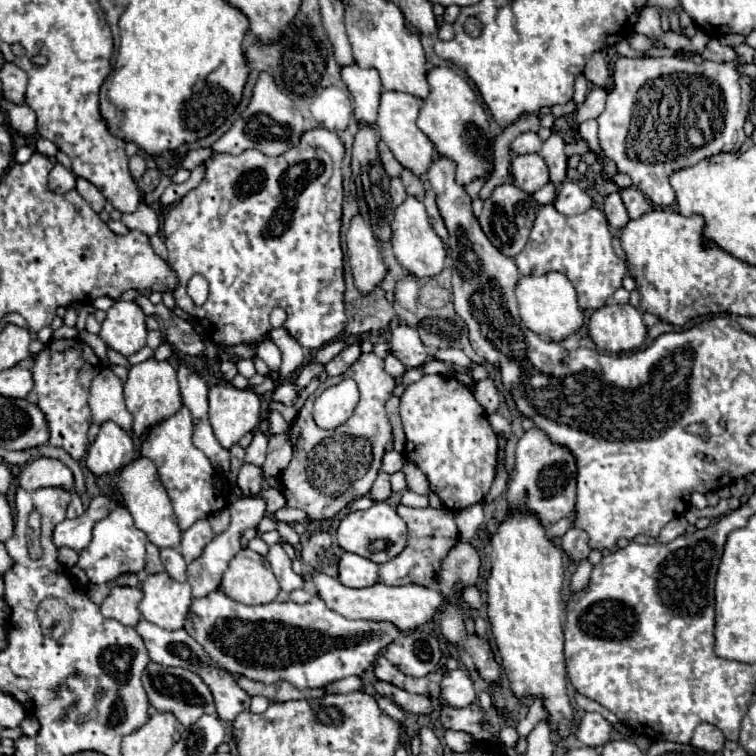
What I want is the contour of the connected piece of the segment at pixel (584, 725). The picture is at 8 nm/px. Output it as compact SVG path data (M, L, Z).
M586 712L576 730L576 738L592 748L598 748L610 738L610 724L598 712Z

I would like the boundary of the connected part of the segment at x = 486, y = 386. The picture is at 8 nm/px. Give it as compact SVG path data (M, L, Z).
M486 378L482 382L476 382L476 386L472 388L476 400L482 404L482 408L486 410L486 414L494 414L500 406L500 394L498 394L498 388L494 384L494 380Z

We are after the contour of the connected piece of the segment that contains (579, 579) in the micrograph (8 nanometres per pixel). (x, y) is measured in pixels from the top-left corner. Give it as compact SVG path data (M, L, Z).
M580 560L576 572L570 578L570 592L580 592L582 588L586 588L586 584L590 582L590 572L592 572L592 564L588 560Z

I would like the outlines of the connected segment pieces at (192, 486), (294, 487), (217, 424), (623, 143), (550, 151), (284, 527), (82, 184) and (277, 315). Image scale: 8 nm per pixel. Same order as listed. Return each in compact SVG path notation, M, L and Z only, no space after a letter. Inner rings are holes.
M182 408L168 420L150 428L142 442L142 456L154 460L158 476L172 500L172 508L182 532L190 528L190 524L194 524L196 520L208 518L210 514L226 508L230 498L226 480L212 468L206 454L192 444L192 428L192 416L186 408Z
M362 354L346 374L328 378L318 386L314 394L308 396L308 400L304 402L304 406L300 408L298 416L290 426L290 438L298 440L294 444L294 456L280 476L286 506L306 510L306 514L312 520L326 520L336 516L352 500L366 496L370 492L370 486L376 480L376 474L382 466L384 448L388 442L392 442L392 426L388 422L384 404L392 396L394 386L396 380L386 374L384 360L378 358L376 354ZM344 378L354 378L358 382L360 388L358 408L354 410L354 416L350 416L350 420L344 422L340 428L322 430L316 426L312 418L314 400L320 392L338 384Z
M218 384L210 388L210 424L222 448L230 450L234 444L238 444L244 434L252 432L260 424L260 418L260 398L252 390L238 390L232 384Z
M676 56L668 58L618 58L614 62L614 88L608 92L606 108L598 116L598 140L604 154L616 162L618 172L628 174L638 190L656 206L676 204L670 186L670 174L718 152L738 152L746 140L744 122L754 98L750 80L740 74L738 62L710 62L694 64Z
M552 134L540 150L540 156L546 160L550 168L550 182L556 186L556 192L562 190L566 180L566 154L564 154L564 140L560 134Z
M278 522L276 524L276 530L280 532L280 538L282 538L282 542L288 542L288 544L292 544L292 546L296 546L298 544L298 534L296 534L296 530L294 530L294 526L292 524L284 524L284 522Z
M78 178L78 184L76 184L76 190L80 192L80 196L94 208L94 212L100 212L102 208L104 208L104 204L106 204L106 198L100 194L100 190L94 186L94 184L90 184L88 180L84 180L84 178Z
M276 308L270 316L270 320L272 320L272 330L266 338L274 340L282 352L282 364L280 364L278 376L290 380L304 366L306 350L282 328L282 322L286 320L286 312L282 312L282 308Z

